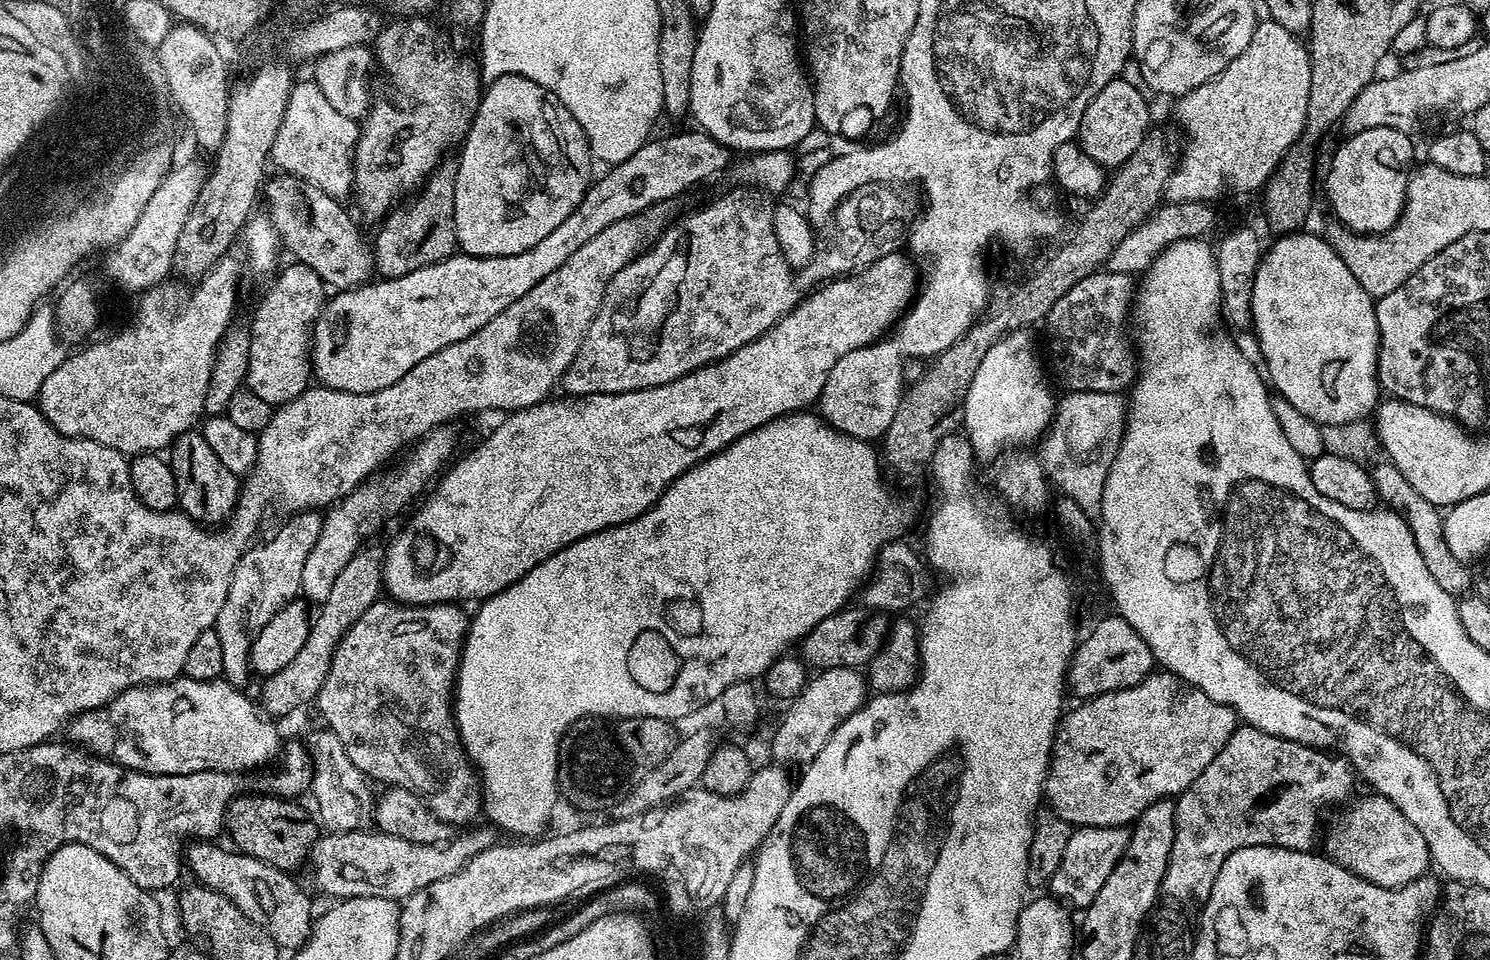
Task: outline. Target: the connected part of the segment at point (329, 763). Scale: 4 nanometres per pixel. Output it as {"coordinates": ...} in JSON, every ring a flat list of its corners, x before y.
{"coordinates":[[320,726,317,732,309,734,308,740,306,739,306,747,308,756,312,760,310,797,312,796,313,802,316,803,317,813,315,812,315,815,318,817,319,823,323,827,325,824,328,832,358,832,367,829,374,820,374,796,368,793,370,781,367,776,362,774,362,770,358,770,358,766,354,766,354,762,350,762,350,757,342,747,338,734,331,732,327,726]]}

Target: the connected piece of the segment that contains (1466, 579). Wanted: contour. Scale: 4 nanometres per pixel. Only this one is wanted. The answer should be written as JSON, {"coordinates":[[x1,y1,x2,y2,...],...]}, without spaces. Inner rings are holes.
{"coordinates":[[1392,463,1371,465,1372,481,1376,487,1376,495,1391,511,1400,513,1400,517,1410,526,1410,532,1414,534,1414,542,1418,546,1418,552,1426,565,1426,570,1434,582,1454,597,1465,595,1474,584,1474,576,1469,565,1451,553,1446,544,1444,532,1444,519,1437,505,1432,504,1402,478,1402,470,1398,470],[1385,500,1385,501,1384,501],[1469,568,1469,570,1468,570]]}

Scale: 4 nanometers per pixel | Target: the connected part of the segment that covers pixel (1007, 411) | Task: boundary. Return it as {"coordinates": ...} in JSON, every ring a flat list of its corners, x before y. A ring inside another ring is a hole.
{"coordinates":[[1028,330,1008,332,998,342,994,342,994,346,990,346,990,351,986,353,986,358,982,358,982,363,978,365,974,382,970,382,970,390,964,403,962,428,972,443,973,453,981,461,995,461,1005,450,1012,450,1017,446,1030,446,1026,444,1032,443,1035,445,1048,431,1056,412,1058,400,1056,396,1052,397,1052,392,1048,389,1048,380,1044,377,1044,368,1040,365,1040,356,1036,353,1032,334]]}

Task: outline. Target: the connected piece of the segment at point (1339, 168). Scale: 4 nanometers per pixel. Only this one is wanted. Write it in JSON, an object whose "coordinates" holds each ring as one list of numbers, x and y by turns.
{"coordinates":[[1393,128,1353,132,1337,150,1324,176,1324,192,1337,221,1353,232,1379,234,1398,222,1408,193,1408,178,1414,167,1412,139]]}

